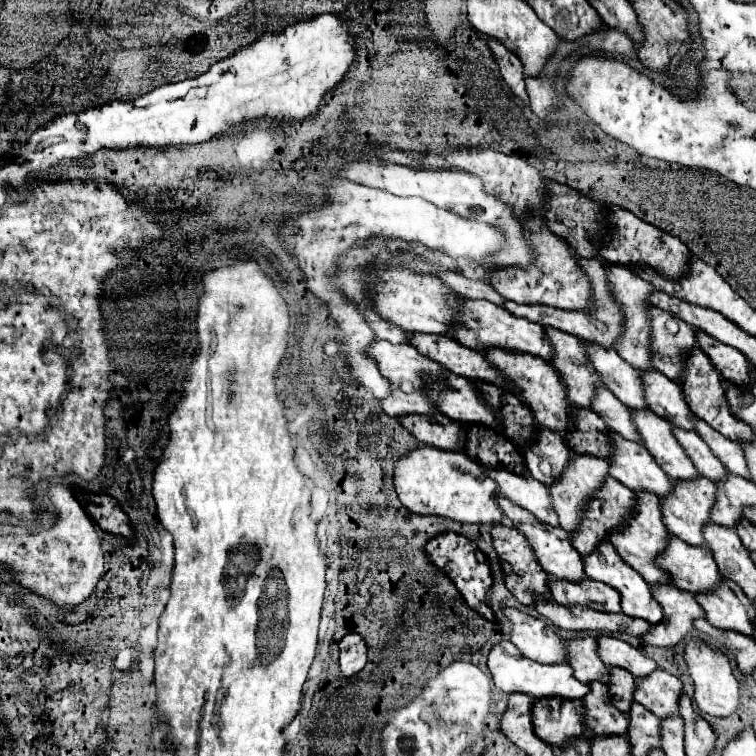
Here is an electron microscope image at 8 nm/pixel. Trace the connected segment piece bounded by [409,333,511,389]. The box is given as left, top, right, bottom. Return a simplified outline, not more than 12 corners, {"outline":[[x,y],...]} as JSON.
{"outline":[[409,333],[409,343],[455,375],[511,385],[479,351],[449,335]]}

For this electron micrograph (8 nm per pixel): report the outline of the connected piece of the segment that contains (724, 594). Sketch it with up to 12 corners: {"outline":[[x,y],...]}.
{"outline":[[731,579],[695,595],[713,627],[753,635],[753,601]]}

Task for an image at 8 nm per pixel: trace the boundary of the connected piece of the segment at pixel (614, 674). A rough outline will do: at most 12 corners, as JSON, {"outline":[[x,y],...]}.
{"outline":[[609,669],[609,703],[627,713],[633,703],[633,675]]}

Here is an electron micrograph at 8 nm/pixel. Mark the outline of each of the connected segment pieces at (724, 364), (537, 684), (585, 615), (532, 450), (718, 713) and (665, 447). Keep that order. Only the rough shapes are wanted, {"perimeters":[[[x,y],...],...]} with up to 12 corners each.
{"perimeters":[[[695,331],[713,367],[737,385],[751,383],[741,351]],[[511,641],[489,651],[489,673],[505,693],[583,699],[589,685],[567,663],[541,665]],[[535,597],[539,615],[571,631],[621,631],[641,637],[651,627],[625,613],[559,605]],[[537,425],[523,449],[527,471],[545,485],[559,479],[571,451],[563,435]],[[685,641],[685,663],[701,713],[737,711],[739,681],[727,655]],[[631,411],[641,443],[673,479],[699,471],[653,411]]]}

